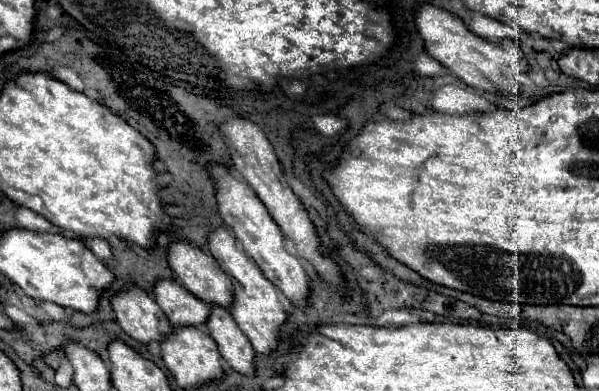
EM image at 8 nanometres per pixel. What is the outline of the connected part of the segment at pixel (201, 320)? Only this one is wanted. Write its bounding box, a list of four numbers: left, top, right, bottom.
[154,280,210,326]

